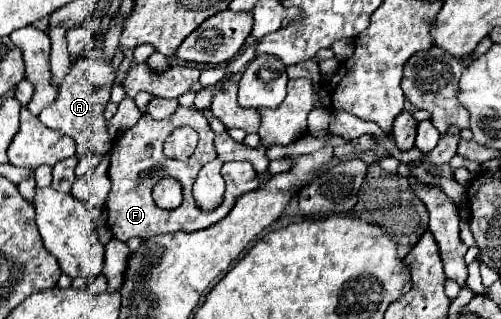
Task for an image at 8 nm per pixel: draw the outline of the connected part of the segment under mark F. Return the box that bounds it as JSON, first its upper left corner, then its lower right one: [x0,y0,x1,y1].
[106,106,260,242]

